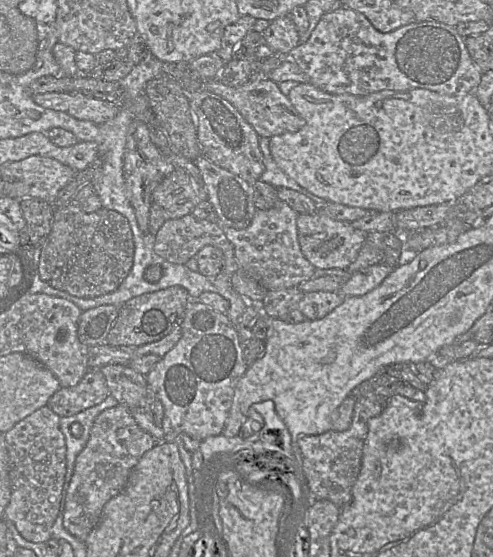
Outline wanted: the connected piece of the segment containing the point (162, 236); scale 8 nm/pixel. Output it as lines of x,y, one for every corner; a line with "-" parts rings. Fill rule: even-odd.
191,213
177,219
167,219
155,235
154,252
173,264
185,264
205,246
218,248
223,255
223,266
220,273
214,277
213,284
216,292
229,302
227,317
238,328
241,316
249,302
237,293
232,286
232,276
241,270
235,257
234,247
227,239
223,227
217,221
199,220

